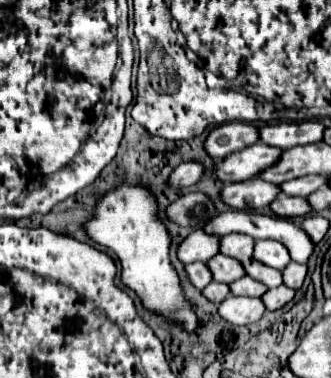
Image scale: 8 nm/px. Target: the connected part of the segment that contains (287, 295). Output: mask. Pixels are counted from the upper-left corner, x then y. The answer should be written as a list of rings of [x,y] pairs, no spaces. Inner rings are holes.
[[[280,285],[276,289],[268,289],[262,295],[262,301],[264,301],[268,311],[276,311],[276,309],[282,309],[286,303],[290,303],[294,299],[294,295],[296,295],[294,289],[288,289],[286,285]]]

